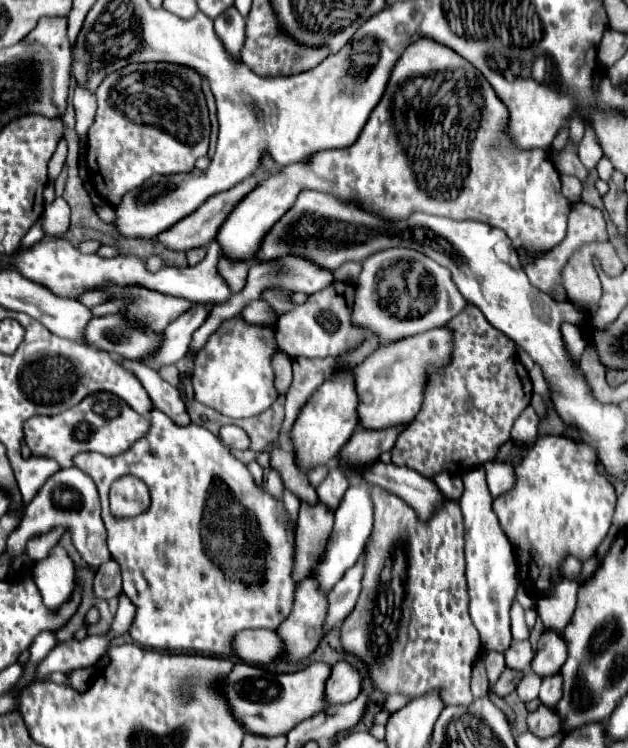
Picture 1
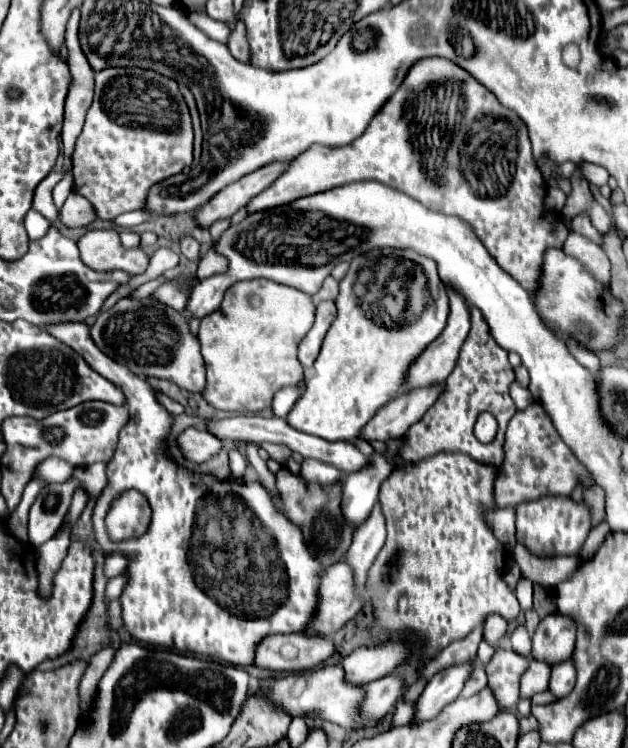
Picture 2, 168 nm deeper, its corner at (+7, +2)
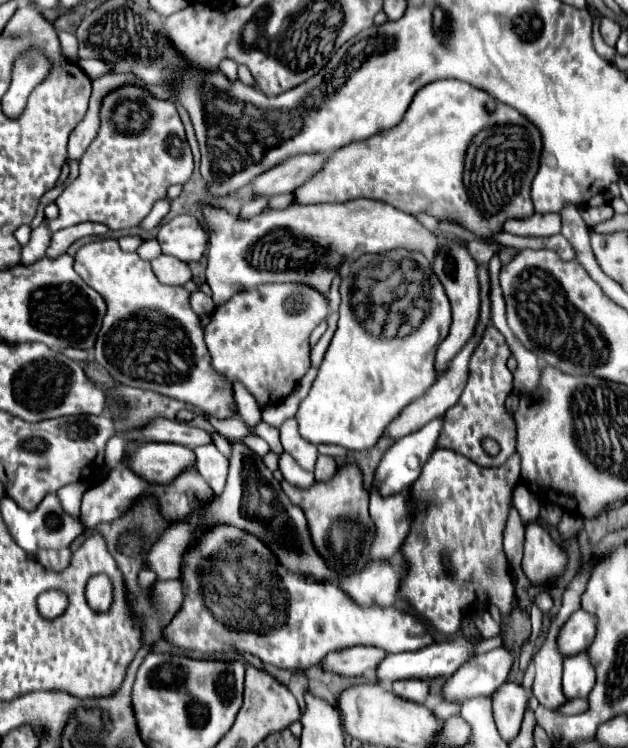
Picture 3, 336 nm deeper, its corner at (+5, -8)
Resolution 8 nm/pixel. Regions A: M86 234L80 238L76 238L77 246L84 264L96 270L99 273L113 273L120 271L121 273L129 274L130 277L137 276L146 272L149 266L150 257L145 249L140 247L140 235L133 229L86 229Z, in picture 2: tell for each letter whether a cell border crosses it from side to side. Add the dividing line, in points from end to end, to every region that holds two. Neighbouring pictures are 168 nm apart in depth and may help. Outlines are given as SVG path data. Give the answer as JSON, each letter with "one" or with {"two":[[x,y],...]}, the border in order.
{"A":{"two":[[119,230],[119,240],[125,247],[139,247]]}}

